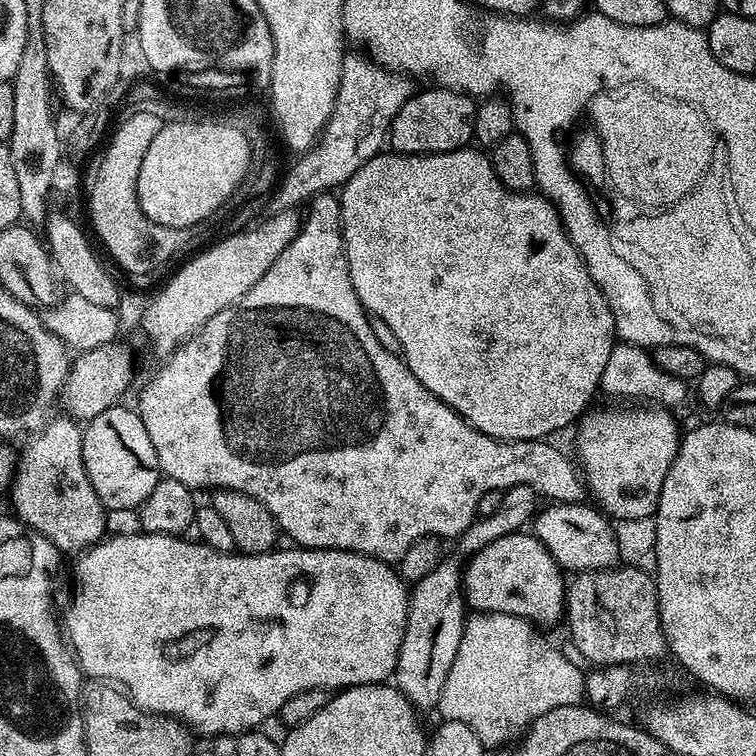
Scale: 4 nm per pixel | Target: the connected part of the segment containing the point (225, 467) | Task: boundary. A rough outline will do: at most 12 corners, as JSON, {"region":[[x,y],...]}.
{"region":[[340,197],[140,392],[160,471],[399,562],[579,504],[382,350]]}

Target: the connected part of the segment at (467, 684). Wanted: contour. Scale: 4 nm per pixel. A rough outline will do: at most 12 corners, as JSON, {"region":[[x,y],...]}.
{"region":[[473,611],[439,715],[492,749],[586,696],[529,621]]}

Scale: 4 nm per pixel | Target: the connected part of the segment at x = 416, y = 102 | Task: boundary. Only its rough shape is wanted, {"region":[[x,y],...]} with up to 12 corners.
{"region":[[449,88],[413,91],[388,128],[391,151],[471,145],[477,107]]}

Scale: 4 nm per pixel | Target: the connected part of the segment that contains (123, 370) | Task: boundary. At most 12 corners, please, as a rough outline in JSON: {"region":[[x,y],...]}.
{"region":[[121,342],[71,361],[62,408],[77,422],[121,403],[132,352]]}

